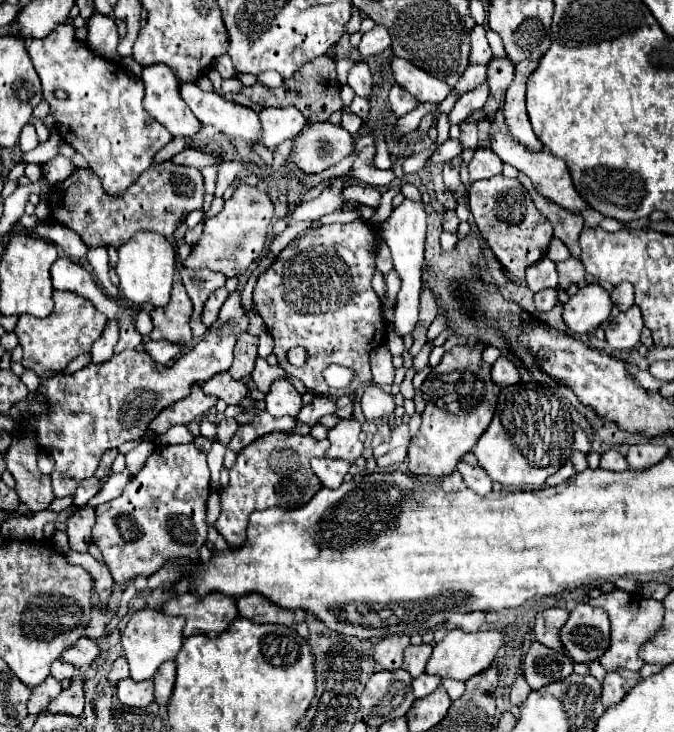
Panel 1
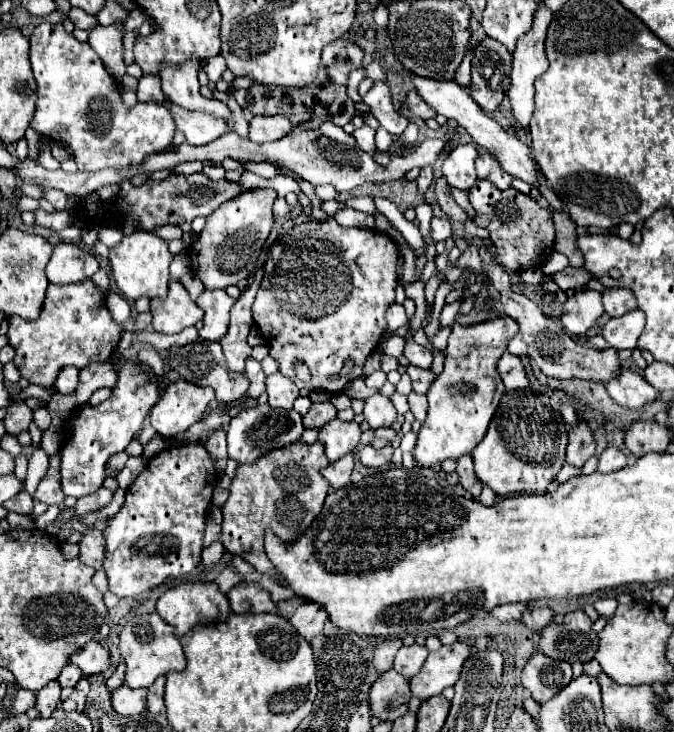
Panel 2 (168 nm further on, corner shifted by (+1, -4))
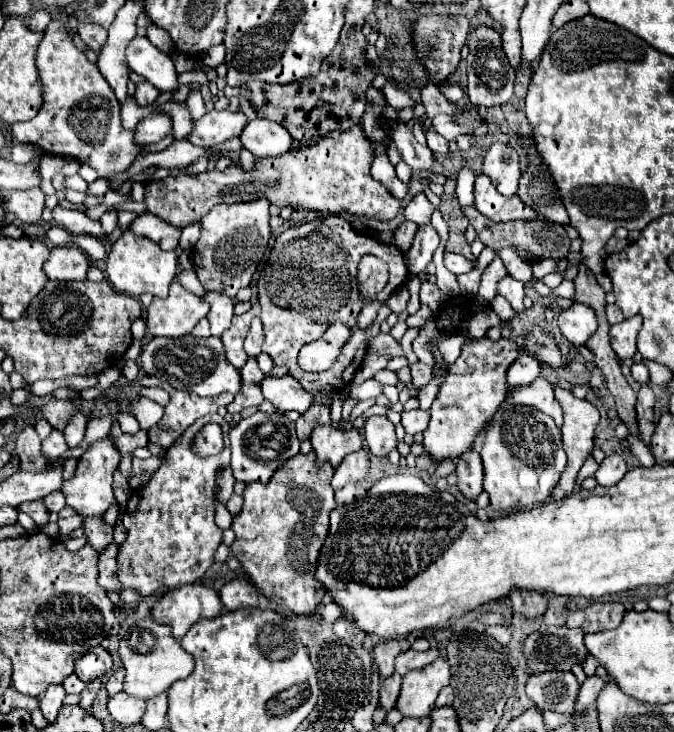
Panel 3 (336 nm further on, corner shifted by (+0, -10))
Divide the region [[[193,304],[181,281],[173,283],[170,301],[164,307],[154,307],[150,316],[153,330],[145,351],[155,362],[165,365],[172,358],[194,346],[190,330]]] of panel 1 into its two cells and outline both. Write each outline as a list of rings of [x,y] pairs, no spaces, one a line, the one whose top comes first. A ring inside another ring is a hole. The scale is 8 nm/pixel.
[[[181,281],[173,283],[170,301],[164,307],[154,307],[150,316],[153,330],[148,336],[150,340],[168,340],[179,343],[184,350],[194,346],[190,330],[190,316],[193,304]]]
[[[149,340],[145,344],[145,351],[155,362],[165,365],[172,358],[177,359],[179,355],[184,353],[183,346],[179,343],[169,342],[168,340]]]

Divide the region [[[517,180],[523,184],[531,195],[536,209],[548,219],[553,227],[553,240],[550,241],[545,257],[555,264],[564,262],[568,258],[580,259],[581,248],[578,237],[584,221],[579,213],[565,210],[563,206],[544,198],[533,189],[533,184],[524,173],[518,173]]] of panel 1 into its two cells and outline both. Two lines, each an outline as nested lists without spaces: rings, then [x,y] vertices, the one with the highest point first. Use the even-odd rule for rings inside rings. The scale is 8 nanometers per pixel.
[[[518,173],[517,180],[528,190],[536,209],[552,224],[553,238],[561,240],[568,247],[572,258],[580,259],[581,248],[578,237],[584,227],[582,216],[571,210],[565,210],[563,206],[558,206],[544,196],[537,194],[536,189],[533,189],[532,182],[524,173]]]
[[[553,238],[550,241],[549,248],[545,257],[550,258],[552,262],[555,264],[564,262],[564,260],[571,258],[571,254],[568,251],[568,247],[563,244],[561,240],[557,240],[557,238]]]

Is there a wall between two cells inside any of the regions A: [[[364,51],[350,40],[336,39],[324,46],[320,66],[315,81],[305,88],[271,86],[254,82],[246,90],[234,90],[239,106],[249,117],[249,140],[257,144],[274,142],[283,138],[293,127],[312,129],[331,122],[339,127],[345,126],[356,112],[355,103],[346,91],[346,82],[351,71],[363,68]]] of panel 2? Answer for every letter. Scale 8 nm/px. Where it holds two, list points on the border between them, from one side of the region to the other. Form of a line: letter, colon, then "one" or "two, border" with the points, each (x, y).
A: two, border (249, 117), (256, 114), (280, 114), (285, 116), (294, 126)

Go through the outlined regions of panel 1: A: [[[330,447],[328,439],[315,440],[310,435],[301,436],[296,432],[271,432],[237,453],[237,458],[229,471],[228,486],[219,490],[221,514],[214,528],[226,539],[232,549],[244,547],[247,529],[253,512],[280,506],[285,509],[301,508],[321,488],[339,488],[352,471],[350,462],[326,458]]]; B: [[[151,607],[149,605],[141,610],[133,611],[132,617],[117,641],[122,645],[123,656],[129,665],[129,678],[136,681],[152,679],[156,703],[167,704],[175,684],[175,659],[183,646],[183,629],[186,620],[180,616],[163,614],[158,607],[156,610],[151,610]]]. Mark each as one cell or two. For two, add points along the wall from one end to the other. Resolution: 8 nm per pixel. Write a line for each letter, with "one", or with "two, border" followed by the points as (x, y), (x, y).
A: two, border (324, 457), (315, 456), (309, 462), (312, 472), (321, 481), (323, 486)
B: two, border (174, 661), (165, 661), (153, 673), (152, 678)

